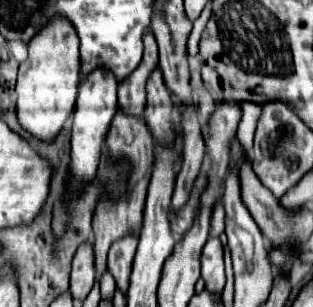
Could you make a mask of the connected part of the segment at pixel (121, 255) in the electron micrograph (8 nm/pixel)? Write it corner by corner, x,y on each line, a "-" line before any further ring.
135,234
123,236
117,242
113,242
111,250
109,250
109,258
107,258
107,266
111,270
111,274
115,276
115,282
119,288
127,290
129,286
129,274
131,274
131,262
137,250
137,242
139,238

